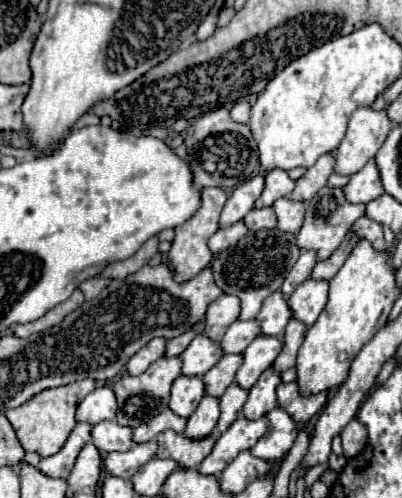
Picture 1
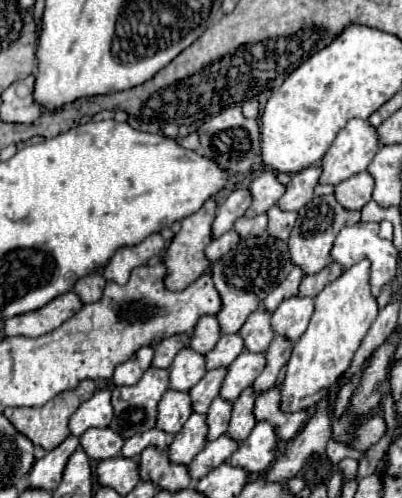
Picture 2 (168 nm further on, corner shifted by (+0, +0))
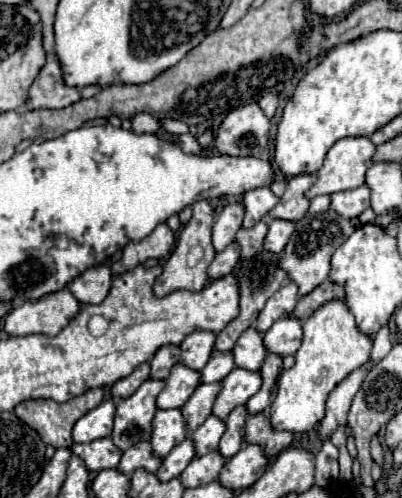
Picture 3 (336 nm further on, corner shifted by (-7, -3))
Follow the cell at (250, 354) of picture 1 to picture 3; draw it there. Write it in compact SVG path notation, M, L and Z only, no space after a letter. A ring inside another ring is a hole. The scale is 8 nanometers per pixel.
M234 368L224 380L222 390L216 396L212 414L220 420L224 420L236 406L242 406L248 402L250 396L254 396L262 386L262 378L258 372L240 370Z

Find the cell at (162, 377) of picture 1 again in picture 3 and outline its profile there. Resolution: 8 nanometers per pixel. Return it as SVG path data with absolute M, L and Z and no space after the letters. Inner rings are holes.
M146 380L130 398L118 402L112 440L121 451L150 438L152 418L156 414L156 396L162 388L162 380Z

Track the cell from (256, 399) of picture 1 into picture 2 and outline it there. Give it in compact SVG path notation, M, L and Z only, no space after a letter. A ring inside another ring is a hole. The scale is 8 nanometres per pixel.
M249 387L233 403L233 415L231 415L227 433L233 435L233 439L237 439L237 441L245 441L257 423L257 419L253 415L255 399L257 399L257 391L253 387Z

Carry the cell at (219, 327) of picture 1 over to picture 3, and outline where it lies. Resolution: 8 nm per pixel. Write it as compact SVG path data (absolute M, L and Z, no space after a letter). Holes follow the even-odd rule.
M198 330L190 336L186 336L184 342L180 344L184 366L188 366L192 370L202 370L214 350L214 340L216 340L216 334L206 332L206 330Z

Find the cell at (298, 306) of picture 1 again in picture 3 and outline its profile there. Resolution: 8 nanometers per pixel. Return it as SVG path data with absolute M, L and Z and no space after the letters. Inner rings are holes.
M288 316L288 318L282 318L280 322L274 322L262 340L268 354L278 354L284 358L284 356L296 354L296 350L300 348L300 338L302 338L300 320L294 316Z

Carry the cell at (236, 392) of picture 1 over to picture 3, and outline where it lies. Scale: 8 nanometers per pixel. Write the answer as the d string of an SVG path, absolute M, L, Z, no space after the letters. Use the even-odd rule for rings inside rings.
M208 416L206 422L190 434L190 440L194 442L196 456L204 456L204 454L216 450L222 434L224 434L224 422L216 416Z

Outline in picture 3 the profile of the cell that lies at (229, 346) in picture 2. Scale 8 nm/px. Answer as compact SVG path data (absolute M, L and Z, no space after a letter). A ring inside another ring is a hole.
M212 352L212 358L208 364L200 370L200 382L202 384L212 384L212 382L222 382L228 372L234 370L232 362L232 352Z

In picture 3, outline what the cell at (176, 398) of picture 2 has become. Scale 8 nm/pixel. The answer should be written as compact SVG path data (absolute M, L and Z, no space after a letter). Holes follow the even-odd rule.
M158 410L152 420L152 454L164 458L176 444L188 436L180 410Z

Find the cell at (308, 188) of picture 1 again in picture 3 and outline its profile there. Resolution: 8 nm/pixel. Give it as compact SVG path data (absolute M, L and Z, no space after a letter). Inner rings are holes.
M302 174L290 178L280 202L268 212L270 218L282 218L288 222L298 222L300 218L304 218L310 204L304 192L308 190L308 186L312 186L312 182L316 182L316 174Z

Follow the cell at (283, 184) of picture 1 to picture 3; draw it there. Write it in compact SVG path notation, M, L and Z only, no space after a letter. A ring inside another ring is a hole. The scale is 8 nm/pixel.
M268 186L246 192L244 198L242 198L242 206L246 210L242 226L244 228L252 228L256 222L260 222L264 218L264 214L268 214L276 206L278 200L280 198L274 196L274 192Z

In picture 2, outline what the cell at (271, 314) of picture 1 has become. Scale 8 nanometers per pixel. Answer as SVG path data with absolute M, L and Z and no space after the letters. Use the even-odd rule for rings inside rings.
M263 305L257 307L249 319L243 325L243 331L239 335L245 339L245 347L253 353L265 351L275 337L275 331L271 327L271 311L267 311Z

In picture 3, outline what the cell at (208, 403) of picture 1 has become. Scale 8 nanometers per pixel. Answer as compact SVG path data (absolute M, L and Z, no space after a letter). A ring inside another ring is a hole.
M186 438L180 446L174 446L172 452L162 460L160 468L156 470L156 478L160 482L168 482L176 478L190 464L192 458L194 458L194 446L192 446L192 440Z

